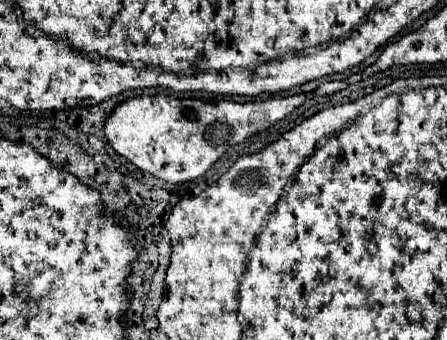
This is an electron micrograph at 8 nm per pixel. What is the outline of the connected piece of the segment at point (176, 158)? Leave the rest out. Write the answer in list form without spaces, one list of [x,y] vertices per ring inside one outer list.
[[[170,95],[132,97],[122,101],[104,123],[104,135],[112,149],[166,183],[186,183],[202,177],[230,145],[268,129],[266,121],[280,121],[296,107],[294,97],[274,97],[268,101],[200,101],[174,99]]]

